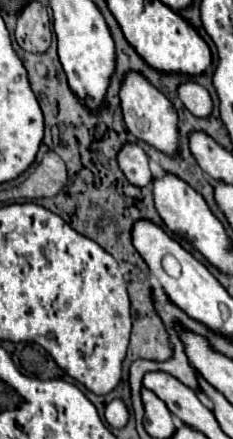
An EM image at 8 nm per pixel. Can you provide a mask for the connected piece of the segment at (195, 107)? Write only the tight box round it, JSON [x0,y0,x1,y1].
[179,82,213,118]

